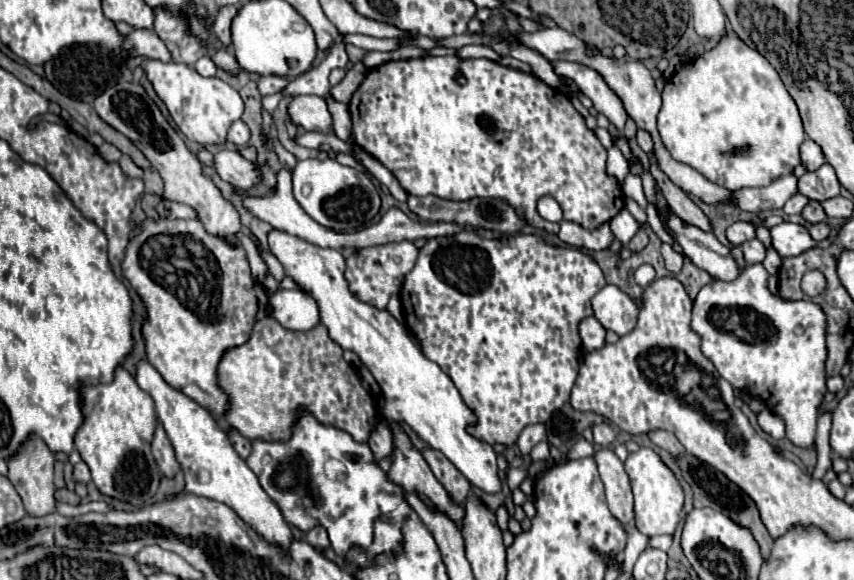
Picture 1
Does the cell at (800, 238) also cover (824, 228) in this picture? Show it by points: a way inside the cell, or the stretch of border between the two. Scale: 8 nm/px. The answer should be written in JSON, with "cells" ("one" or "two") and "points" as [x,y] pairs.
{"cells":"two","points":[[809,228],[811,238],[815,239],[818,242],[826,240],[830,235],[833,234]]}

